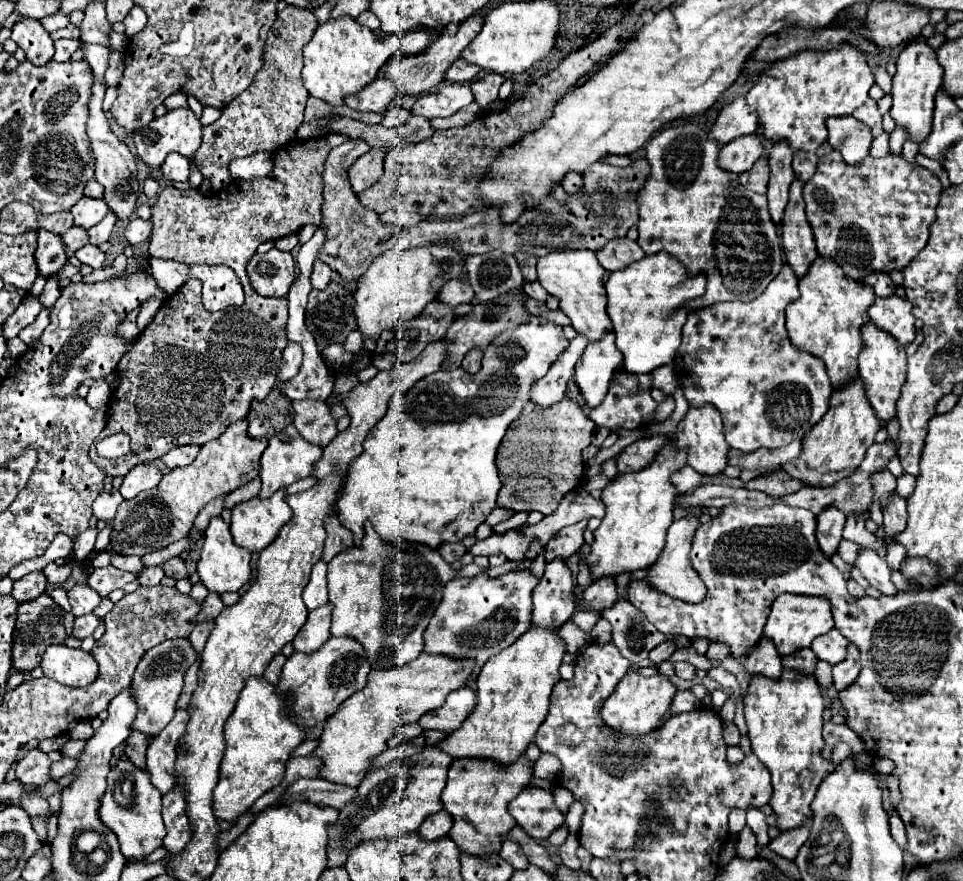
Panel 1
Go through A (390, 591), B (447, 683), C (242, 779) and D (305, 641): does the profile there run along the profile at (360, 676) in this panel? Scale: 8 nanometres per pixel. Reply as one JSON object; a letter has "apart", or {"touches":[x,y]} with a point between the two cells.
{"A":{"touches":[360,643]},"B":{"touches":[350,696]},"C":{"touches":[292,706]},"D":{"touches":[314,650]}}

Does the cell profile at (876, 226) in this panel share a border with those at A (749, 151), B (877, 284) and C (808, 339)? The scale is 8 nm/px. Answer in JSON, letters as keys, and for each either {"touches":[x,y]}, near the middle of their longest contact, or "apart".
{"A":"apart","B":{"touches":[874,270]},"C":{"touches":[841,266]}}

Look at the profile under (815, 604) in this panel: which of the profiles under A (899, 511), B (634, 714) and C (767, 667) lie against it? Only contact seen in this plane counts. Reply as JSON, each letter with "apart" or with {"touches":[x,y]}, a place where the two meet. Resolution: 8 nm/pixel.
{"A":"apart","B":"apart","C":{"touches":[774,643]}}

